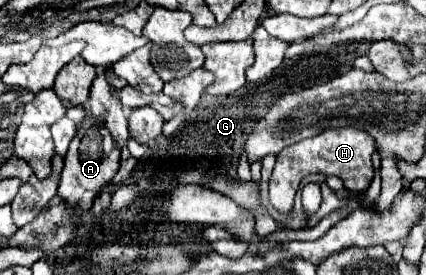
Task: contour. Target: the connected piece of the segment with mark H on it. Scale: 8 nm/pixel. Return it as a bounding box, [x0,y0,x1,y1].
[270,127,374,213]

